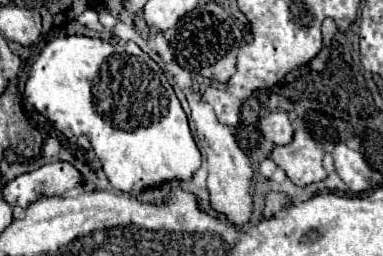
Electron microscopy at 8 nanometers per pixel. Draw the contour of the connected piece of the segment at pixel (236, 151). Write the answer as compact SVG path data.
M152 31L152 45L158 53L158 57L162 59L164 63L164 69L174 77L176 85L182 89L182 93L186 95L188 99L188 105L190 105L190 117L196 125L196 135L201 144L201 154L202 154L202 163L203 160L208 164L202 164L198 171L194 174L191 179L191 183L194 187L198 189L206 189L206 180L208 175L208 191L210 191L210 203L216 211L224 213L228 217L230 223L234 223L236 227L242 227L248 217L250 217L250 211L252 211L252 197L248 195L250 189L252 189L252 167L250 167L250 157L246 153L242 153L242 149L238 147L234 135L230 133L230 129L220 123L216 119L216 113L212 109L212 105L208 105L202 95L194 89L194 81L190 77L190 73L180 67L176 63L176 57L174 57L174 51L170 49L166 37L162 31Z

